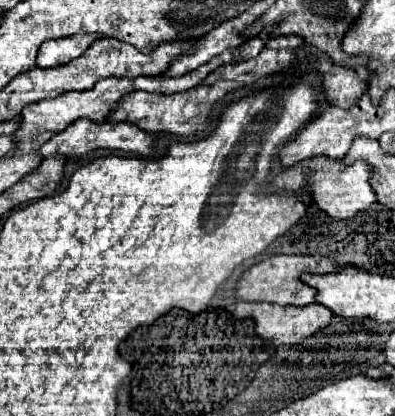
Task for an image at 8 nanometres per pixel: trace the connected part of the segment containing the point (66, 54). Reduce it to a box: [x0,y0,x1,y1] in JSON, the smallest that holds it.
[38,35,100,69]

